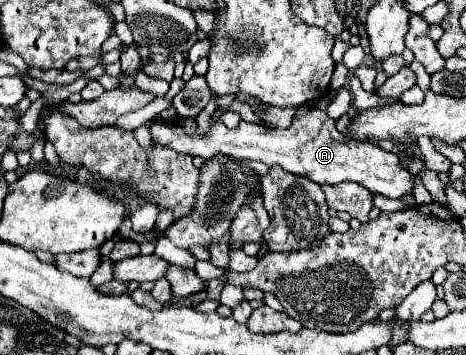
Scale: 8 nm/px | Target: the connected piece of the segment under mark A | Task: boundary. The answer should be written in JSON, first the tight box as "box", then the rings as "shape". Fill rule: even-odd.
{"box":[151,108,415,200],"shape":[[[313,108],[307,116],[293,120],[289,128],[275,128],[275,130],[267,130],[251,122],[241,122],[237,128],[229,130],[221,120],[217,124],[211,120],[211,128],[207,136],[201,136],[199,132],[195,136],[189,136],[181,128],[179,118],[173,120],[173,124],[175,126],[171,128],[167,122],[155,122],[151,126],[153,140],[163,146],[171,146],[177,152],[187,152],[191,156],[213,158],[223,154],[223,156],[233,156],[237,160],[261,160],[267,166],[279,164],[281,168],[305,176],[321,186],[357,182],[369,188],[371,192],[393,200],[413,194],[415,188],[415,176],[401,166],[395,154],[381,150],[373,142],[353,142],[351,138],[345,138],[345,134],[341,134],[335,128],[335,122],[327,116],[327,112],[319,108]]]}

